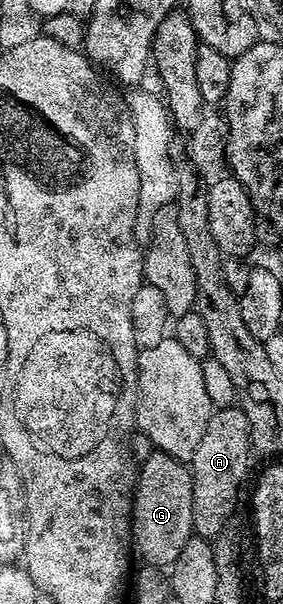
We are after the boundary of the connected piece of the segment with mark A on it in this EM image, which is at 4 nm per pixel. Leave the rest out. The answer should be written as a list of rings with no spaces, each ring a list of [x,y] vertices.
[[[242,406],[220,407],[205,425],[205,437],[191,454],[189,466],[193,481],[193,531],[200,539],[214,540],[232,522],[235,506],[239,503],[239,490],[247,475],[247,462],[251,459],[253,444],[251,426]]]

